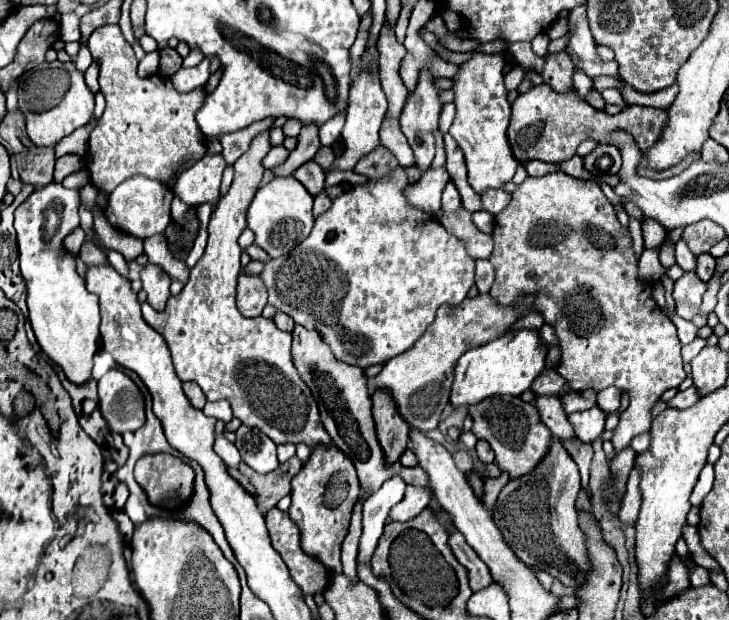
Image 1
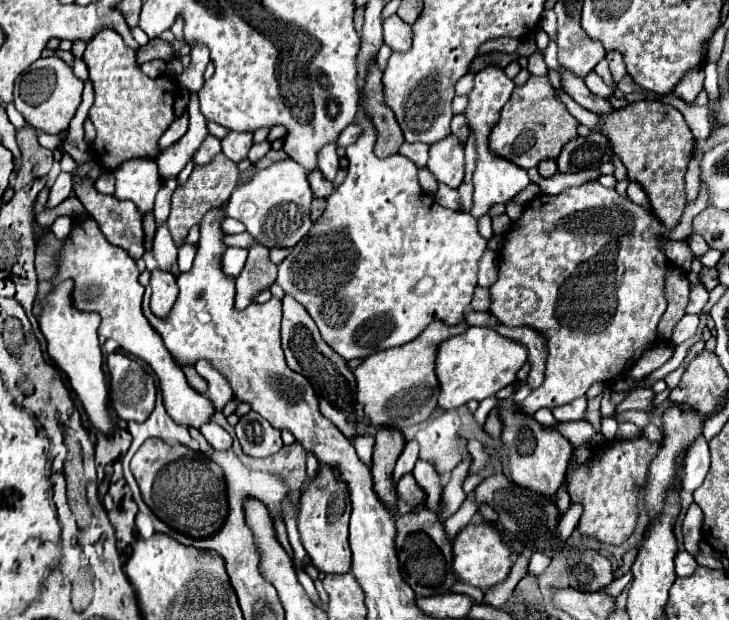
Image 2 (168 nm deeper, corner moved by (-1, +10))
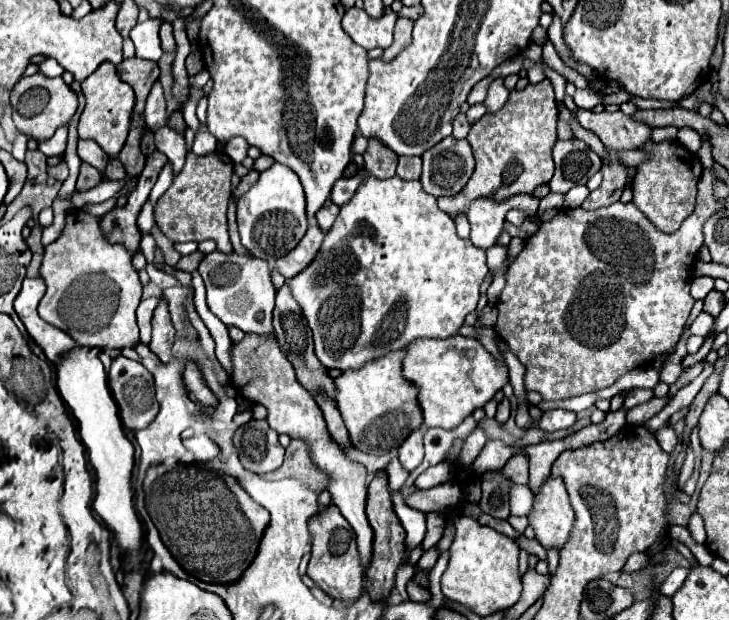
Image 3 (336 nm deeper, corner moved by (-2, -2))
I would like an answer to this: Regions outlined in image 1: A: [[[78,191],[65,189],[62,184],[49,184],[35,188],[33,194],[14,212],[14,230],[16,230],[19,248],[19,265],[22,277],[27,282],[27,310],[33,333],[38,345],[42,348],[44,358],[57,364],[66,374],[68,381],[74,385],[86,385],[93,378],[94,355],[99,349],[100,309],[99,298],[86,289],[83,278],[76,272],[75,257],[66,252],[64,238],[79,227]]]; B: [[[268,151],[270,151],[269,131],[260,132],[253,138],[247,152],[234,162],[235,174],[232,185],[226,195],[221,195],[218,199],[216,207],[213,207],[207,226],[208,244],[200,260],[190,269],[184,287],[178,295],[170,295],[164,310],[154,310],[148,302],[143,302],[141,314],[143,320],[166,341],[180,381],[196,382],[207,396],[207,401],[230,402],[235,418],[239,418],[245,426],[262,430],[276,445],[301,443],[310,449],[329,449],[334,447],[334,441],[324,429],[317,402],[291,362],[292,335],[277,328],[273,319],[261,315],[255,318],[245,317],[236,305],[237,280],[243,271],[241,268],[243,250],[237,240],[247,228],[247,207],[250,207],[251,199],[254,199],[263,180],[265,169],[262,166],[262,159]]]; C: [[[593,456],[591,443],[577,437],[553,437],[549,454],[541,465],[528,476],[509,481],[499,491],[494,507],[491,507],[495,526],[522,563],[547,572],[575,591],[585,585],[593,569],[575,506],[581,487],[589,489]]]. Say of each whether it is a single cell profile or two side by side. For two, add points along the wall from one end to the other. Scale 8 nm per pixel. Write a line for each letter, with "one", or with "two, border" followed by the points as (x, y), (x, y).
A: one
B: one
C: two, border (561, 439), (565, 451), (578, 468), (581, 486)

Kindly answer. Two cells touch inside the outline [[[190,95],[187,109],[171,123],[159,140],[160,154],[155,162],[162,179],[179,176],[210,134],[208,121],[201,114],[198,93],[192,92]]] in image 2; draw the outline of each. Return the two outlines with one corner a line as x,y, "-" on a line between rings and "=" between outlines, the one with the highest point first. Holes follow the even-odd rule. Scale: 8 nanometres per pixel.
192,92
187,111
189,113
188,130
182,138
173,142
155,159
159,175
162,179
176,178
179,176
187,162
193,161
193,156
199,150
203,140
209,136
208,121
201,114
198,93
=
187,109
179,116
179,118
176,118
174,120
174,123
171,123
171,126
169,126
168,130
163,134
163,137
159,140
159,149
160,151
163,151
168,146
171,146
173,142
176,142
179,140
179,138
182,138
185,132
188,130
189,125
189,113

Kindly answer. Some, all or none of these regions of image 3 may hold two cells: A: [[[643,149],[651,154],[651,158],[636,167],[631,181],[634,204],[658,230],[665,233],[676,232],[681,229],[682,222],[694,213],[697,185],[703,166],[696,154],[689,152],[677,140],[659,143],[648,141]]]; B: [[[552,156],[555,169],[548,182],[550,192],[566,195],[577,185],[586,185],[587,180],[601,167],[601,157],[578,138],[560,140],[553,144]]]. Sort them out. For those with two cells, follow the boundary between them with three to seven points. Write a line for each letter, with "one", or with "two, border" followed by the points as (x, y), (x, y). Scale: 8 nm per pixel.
A: one
B: one

